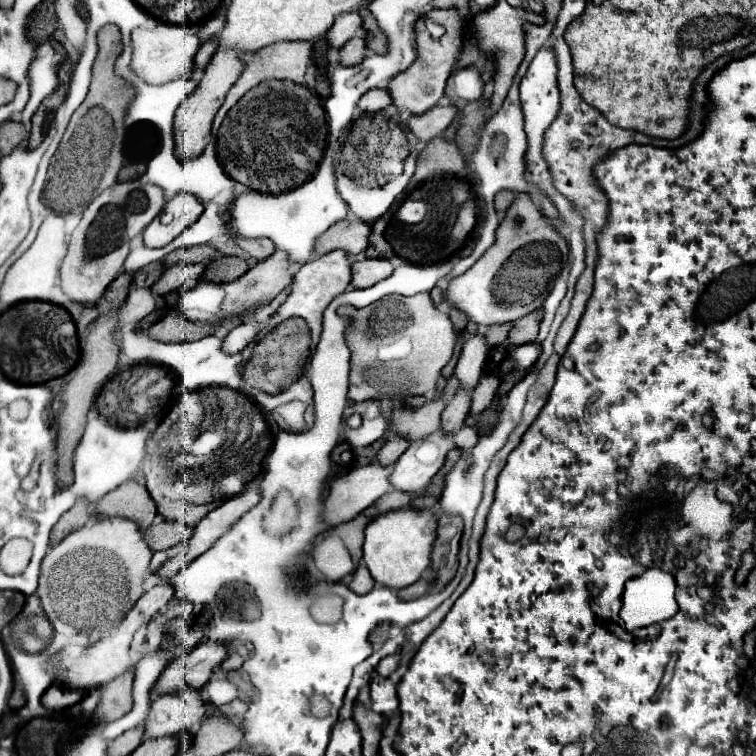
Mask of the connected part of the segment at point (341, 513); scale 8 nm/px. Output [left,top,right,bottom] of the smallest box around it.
[325,462,393,526]

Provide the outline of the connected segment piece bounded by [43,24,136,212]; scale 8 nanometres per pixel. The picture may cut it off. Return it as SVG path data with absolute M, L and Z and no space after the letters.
M107 24L99 32L99 56L93 66L93 80L85 102L75 110L65 136L55 152L43 198L47 206L57 212L83 212L91 200L95 200L105 188L117 182L117 174L123 166L123 122L130 101L136 94L135 89L121 76L115 74L115 60L123 52L121 32L115 24Z

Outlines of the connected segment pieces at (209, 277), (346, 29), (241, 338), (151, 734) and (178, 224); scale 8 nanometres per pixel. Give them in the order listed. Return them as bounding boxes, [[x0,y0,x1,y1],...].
[[203,256,251,284],[327,12,363,48],[223,322,259,354],[143,686,205,740],[143,192,203,248]]

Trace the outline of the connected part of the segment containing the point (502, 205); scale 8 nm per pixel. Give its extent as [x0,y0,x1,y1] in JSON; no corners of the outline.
[495,190,515,210]

